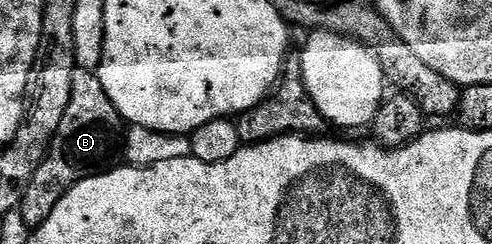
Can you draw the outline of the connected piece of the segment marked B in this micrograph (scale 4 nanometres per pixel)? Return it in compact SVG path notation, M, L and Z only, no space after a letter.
M75 69L72 76L72 100L68 100L64 120L54 134L46 159L34 173L32 184L22 197L20 209L24 224L31 228L44 224L44 220L52 216L52 208L56 208L56 204L60 204L65 194L80 180L94 174L103 174L105 170L113 170L123 157L127 133L127 123L112 100L108 100L108 92L104 92L104 84L100 84L97 73L93 70Z

